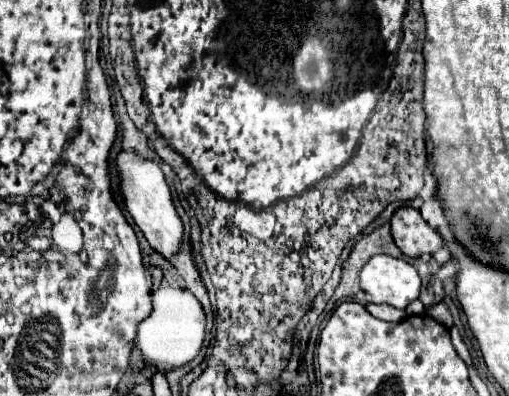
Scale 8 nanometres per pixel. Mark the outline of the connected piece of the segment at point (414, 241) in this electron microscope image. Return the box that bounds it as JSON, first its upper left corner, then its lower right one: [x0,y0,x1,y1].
[391,206,443,256]

